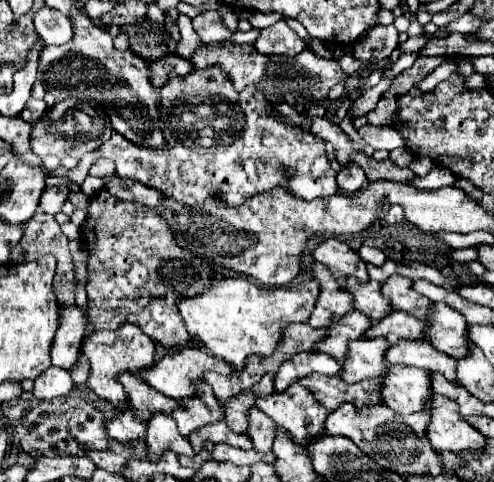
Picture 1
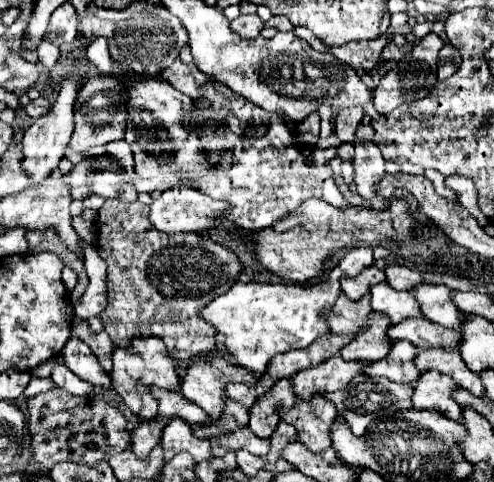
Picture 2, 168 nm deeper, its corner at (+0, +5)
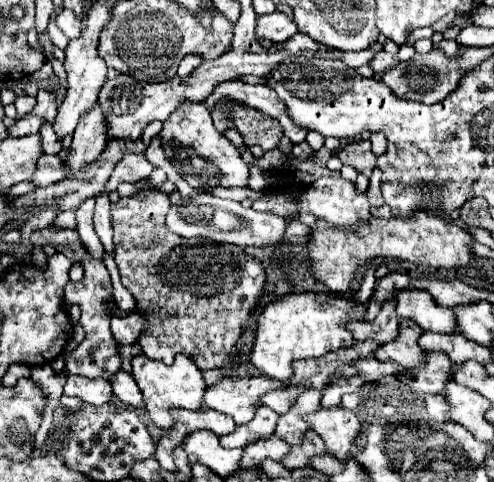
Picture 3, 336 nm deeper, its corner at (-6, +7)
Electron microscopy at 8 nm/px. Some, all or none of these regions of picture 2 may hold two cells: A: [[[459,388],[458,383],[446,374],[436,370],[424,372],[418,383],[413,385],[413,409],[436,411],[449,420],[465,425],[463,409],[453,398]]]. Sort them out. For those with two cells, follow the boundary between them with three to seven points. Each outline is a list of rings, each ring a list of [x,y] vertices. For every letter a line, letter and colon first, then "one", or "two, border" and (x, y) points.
A: one

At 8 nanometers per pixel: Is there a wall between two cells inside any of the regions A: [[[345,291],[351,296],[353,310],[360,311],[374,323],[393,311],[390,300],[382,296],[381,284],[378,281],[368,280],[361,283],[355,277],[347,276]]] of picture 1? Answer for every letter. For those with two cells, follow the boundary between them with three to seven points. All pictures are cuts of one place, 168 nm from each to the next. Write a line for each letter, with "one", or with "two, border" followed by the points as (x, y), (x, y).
A: one

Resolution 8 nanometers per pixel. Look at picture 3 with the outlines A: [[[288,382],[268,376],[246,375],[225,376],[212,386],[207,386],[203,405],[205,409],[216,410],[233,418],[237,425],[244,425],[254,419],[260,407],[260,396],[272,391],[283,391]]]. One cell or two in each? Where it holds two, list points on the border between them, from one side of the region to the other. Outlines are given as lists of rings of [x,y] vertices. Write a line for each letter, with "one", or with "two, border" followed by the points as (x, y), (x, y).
A: one

